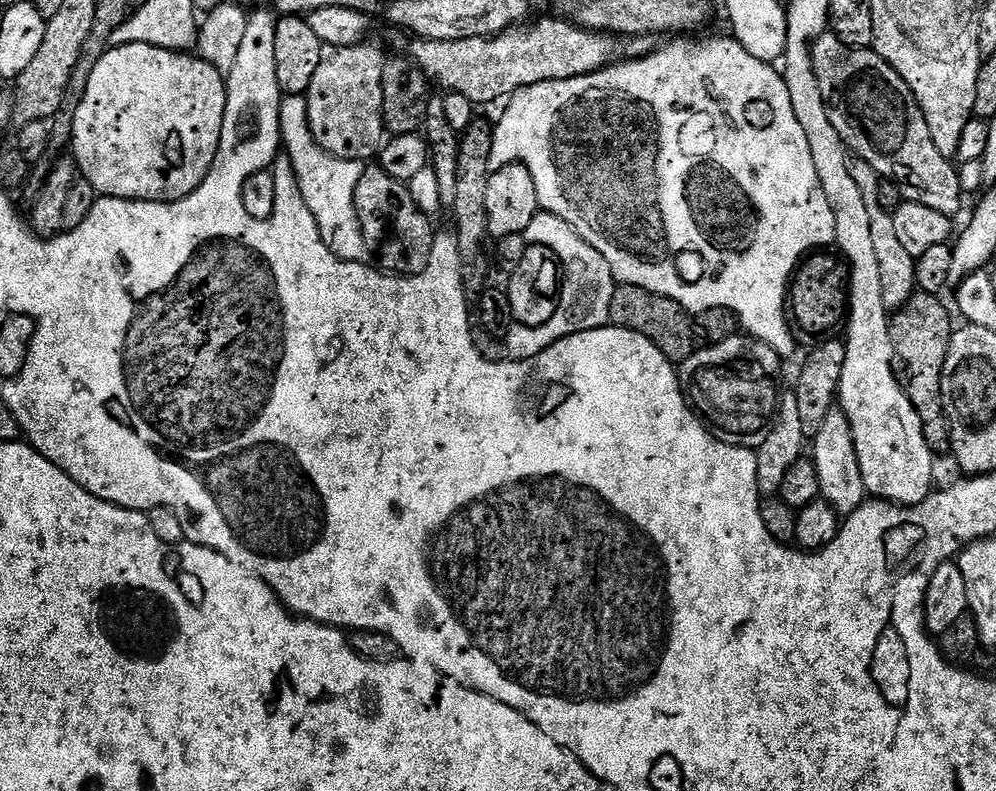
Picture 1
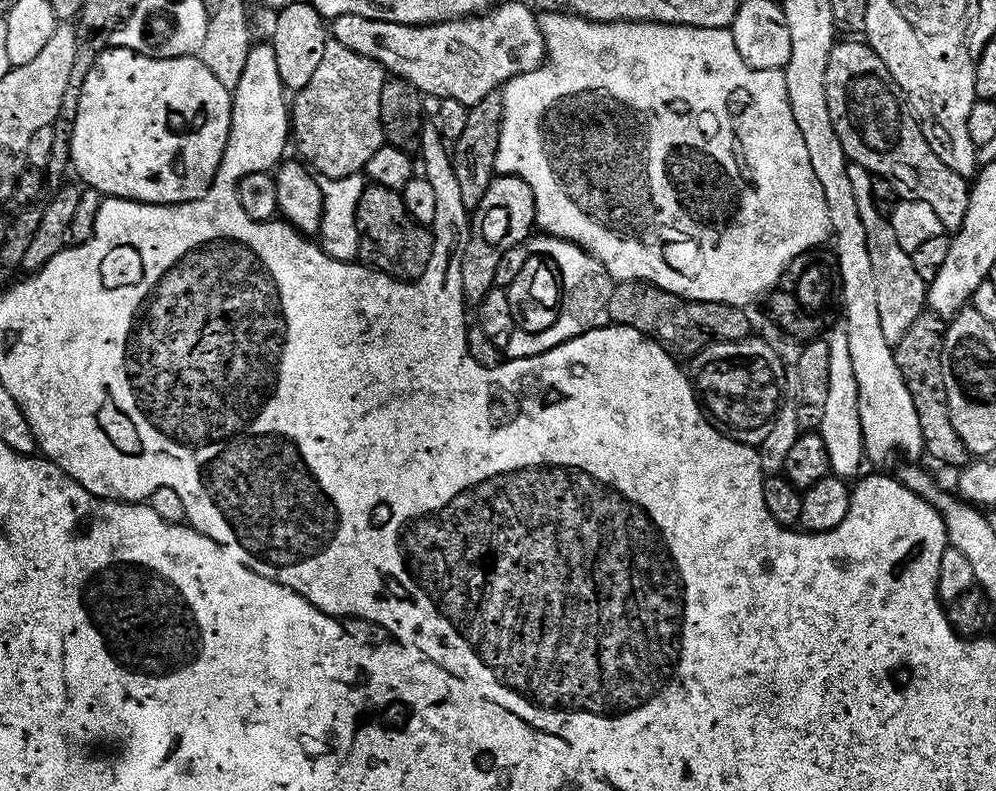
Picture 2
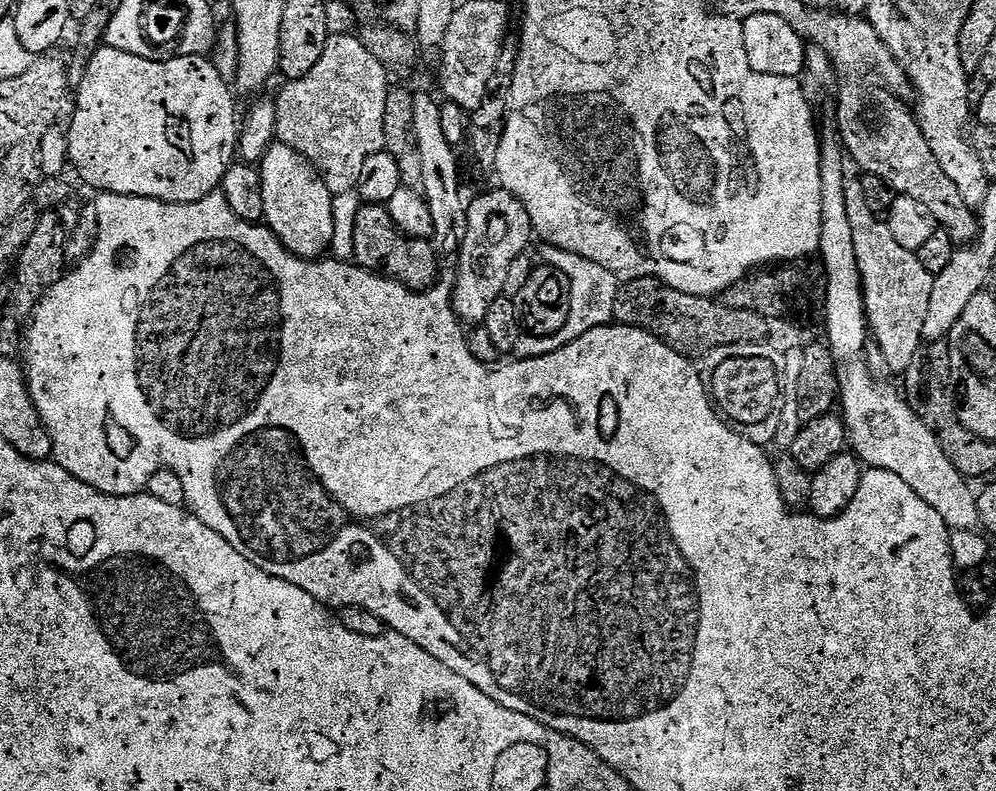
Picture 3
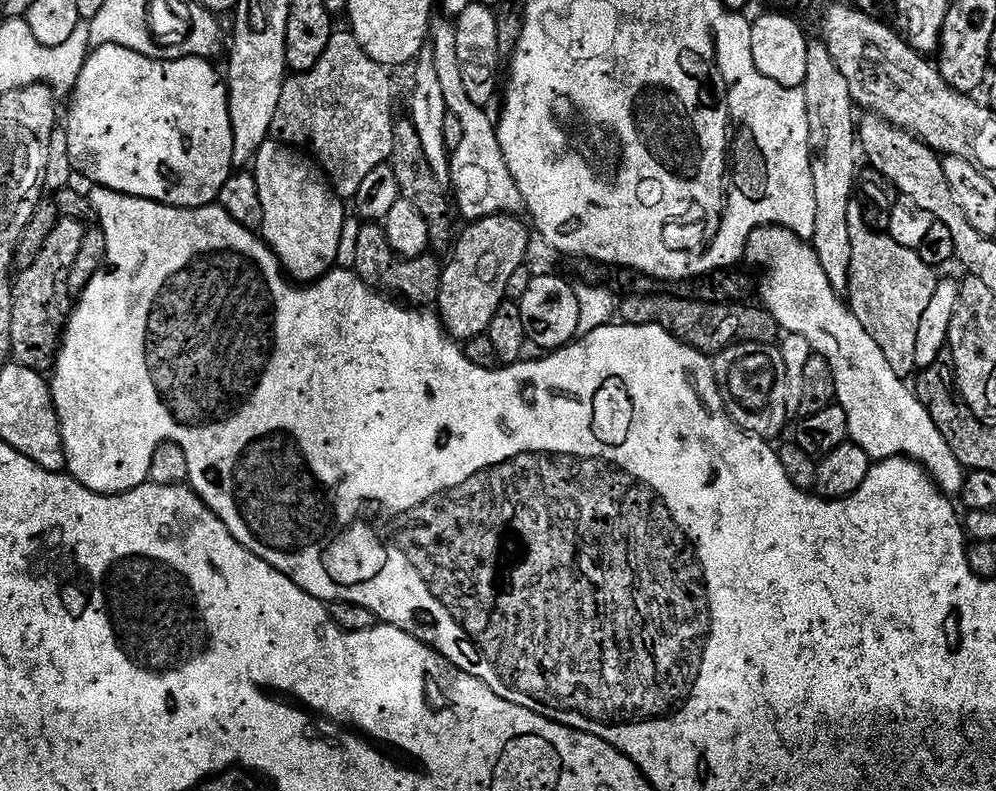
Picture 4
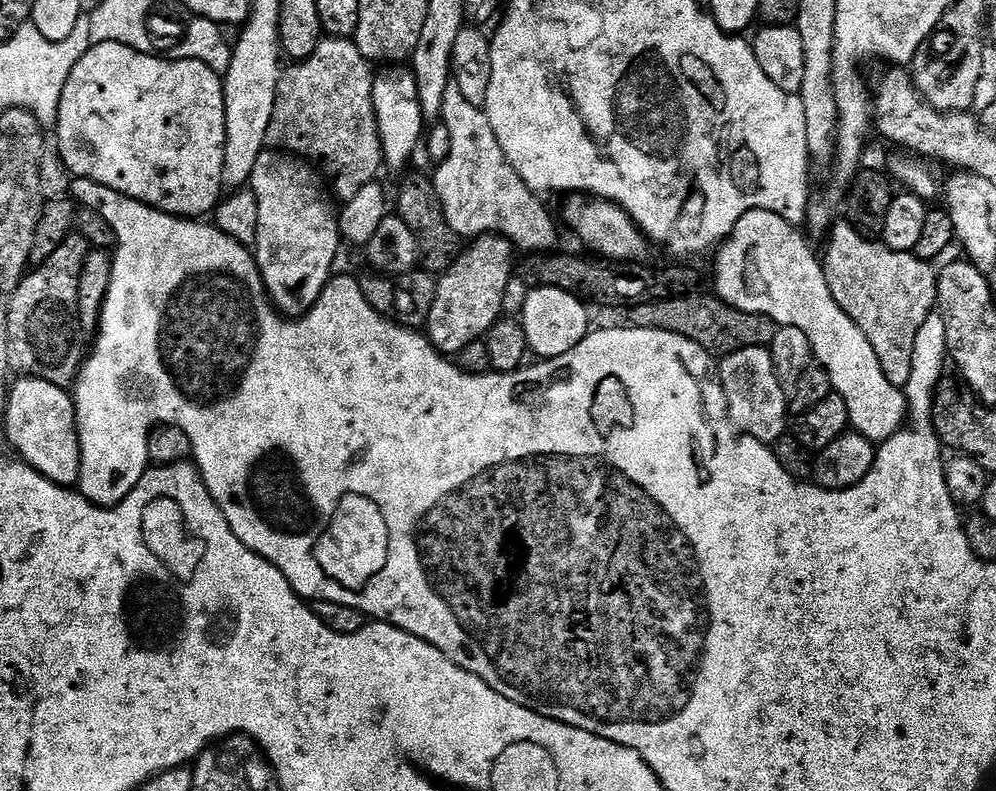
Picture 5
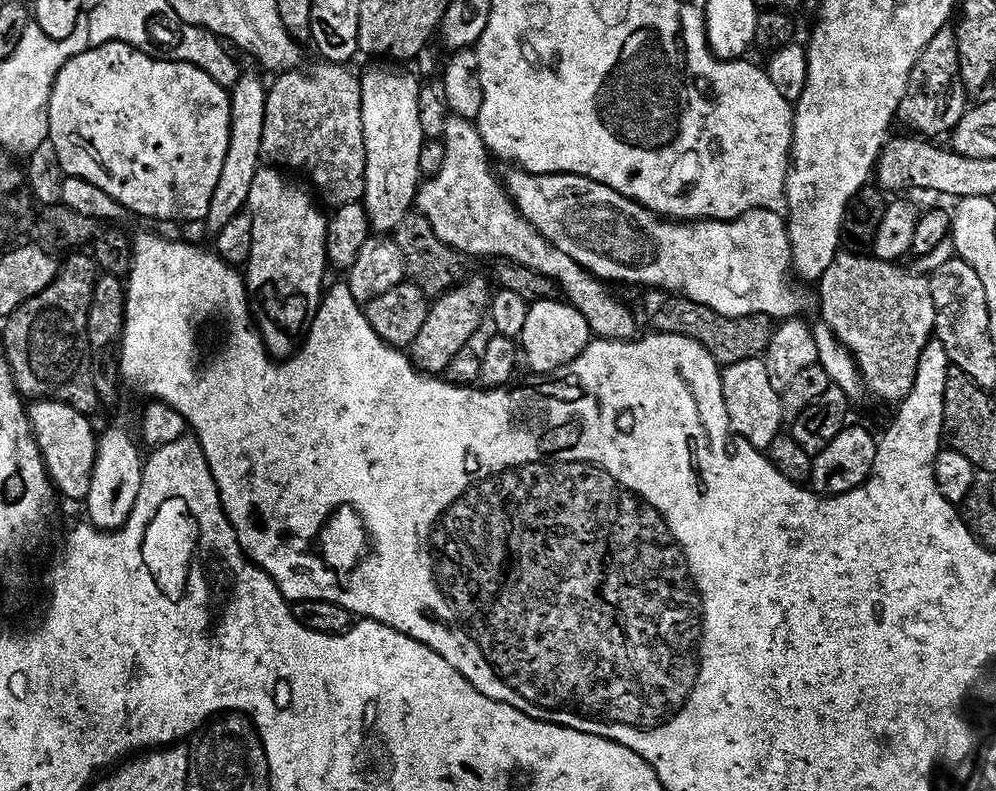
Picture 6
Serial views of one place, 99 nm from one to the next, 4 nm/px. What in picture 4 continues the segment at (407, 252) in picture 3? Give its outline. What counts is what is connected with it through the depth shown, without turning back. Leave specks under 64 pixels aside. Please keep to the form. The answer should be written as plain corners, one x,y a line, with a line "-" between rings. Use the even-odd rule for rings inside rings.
364,222
361,223
358,234
358,254
354,271
361,285
372,288
405,306
424,310
439,301
444,264
436,261
432,254
404,259
390,246
379,223

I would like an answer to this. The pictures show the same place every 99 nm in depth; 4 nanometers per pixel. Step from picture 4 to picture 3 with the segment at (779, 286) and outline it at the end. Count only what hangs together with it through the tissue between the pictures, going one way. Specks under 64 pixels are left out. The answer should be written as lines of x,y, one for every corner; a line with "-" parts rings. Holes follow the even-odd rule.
856,362
849,368
852,369
849,370
848,376
846,372
846,379
840,386
838,404
841,409
844,407
842,419
844,427
848,429
851,451
859,456
868,468
881,468
890,474
898,474
898,478
902,478
902,482
906,482
906,486
910,486
910,490
914,490
914,494
918,494
918,498
922,498
922,502
934,506
934,510
938,510
938,514
942,514
949,529
975,529
980,523
976,505
977,493
974,488
972,492
971,486
968,485
971,483
958,471
954,462
950,462
950,458
946,458
946,450
942,450
935,434
921,422
919,414
914,411
907,399
897,389
896,393
890,385
883,384
882,381
872,377
874,372
871,367

